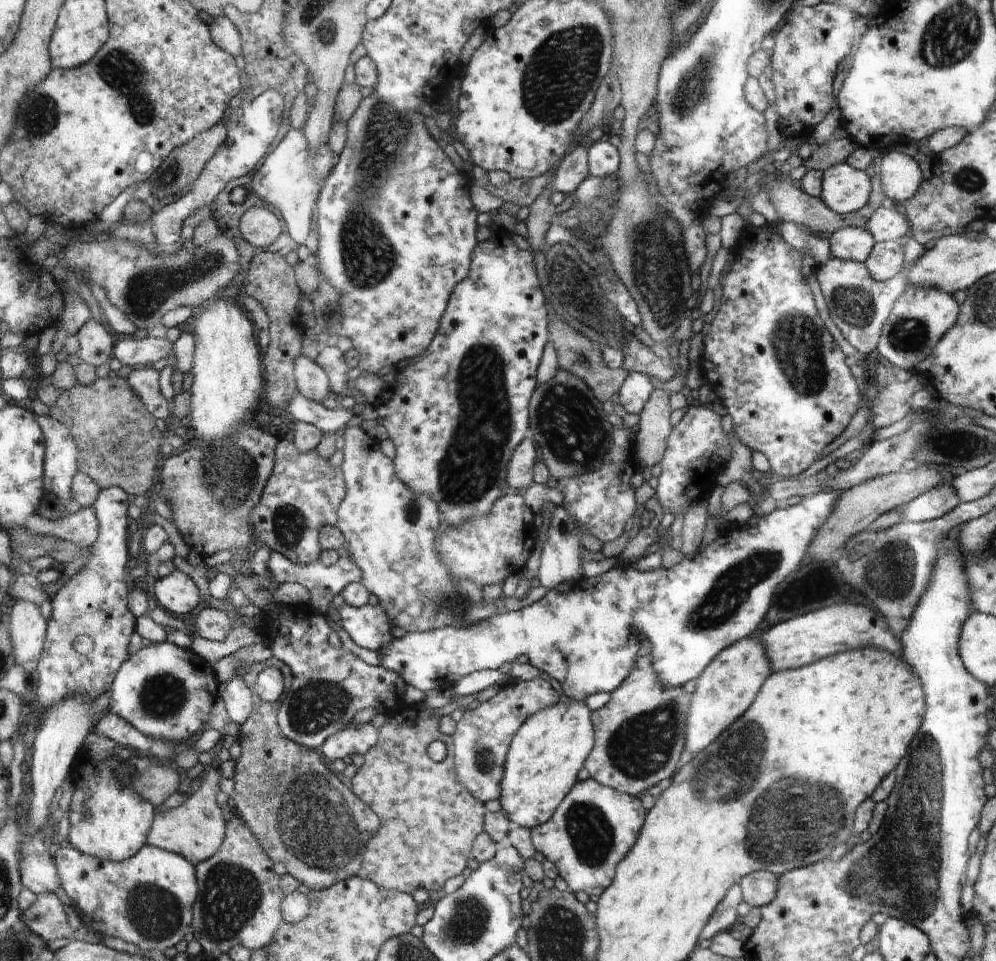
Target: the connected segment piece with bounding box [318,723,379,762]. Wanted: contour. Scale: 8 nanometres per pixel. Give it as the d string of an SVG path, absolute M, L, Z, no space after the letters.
M371 723L354 729L352 727L340 731L334 739L326 741L318 748L318 752L328 762L336 757L345 755L363 754L369 752L379 741L379 730Z

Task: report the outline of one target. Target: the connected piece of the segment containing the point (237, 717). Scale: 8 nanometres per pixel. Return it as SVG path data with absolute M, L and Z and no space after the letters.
M238 675L224 684L222 699L230 720L236 724L244 725L253 714L252 689Z

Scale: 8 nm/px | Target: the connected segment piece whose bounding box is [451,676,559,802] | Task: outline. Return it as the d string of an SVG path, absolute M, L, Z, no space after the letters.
M545 676L529 681L516 678L504 683L492 698L482 702L477 708L463 709L464 714L451 735L458 782L462 782L482 802L498 800L500 781L512 737L528 717L540 709L556 705L559 702L558 694L557 686L552 685L552 680Z

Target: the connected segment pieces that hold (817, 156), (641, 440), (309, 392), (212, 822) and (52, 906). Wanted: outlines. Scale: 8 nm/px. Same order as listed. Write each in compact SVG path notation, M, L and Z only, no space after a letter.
M851 137L843 139L831 138L828 142L818 145L812 155L804 160L804 166L810 169L825 171L838 163L846 163L848 156L856 148L856 140Z
M658 384L650 395L646 406L639 414L637 434L637 461L643 466L658 464L667 447L667 440L672 432L669 416L673 411L671 398Z
M297 356L294 363L297 390L308 400L320 403L331 394L329 378L326 372L307 356Z
M210 766L203 775L201 788L179 807L173 809L162 808L158 811L153 828L149 832L149 843L155 847L181 854L189 859L194 866L208 860L218 852L224 844L228 820L222 808L216 803L221 775L219 770Z
M55 893L37 895L36 902L31 904L23 914L23 924L38 935L45 944L58 939L85 941L88 943L103 943L104 934L88 930L83 924L77 930L72 930L68 925L66 911Z

